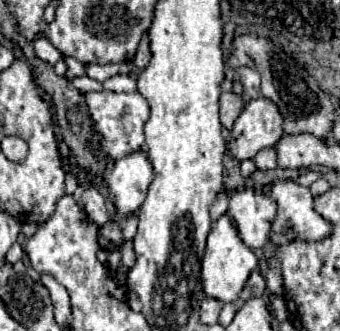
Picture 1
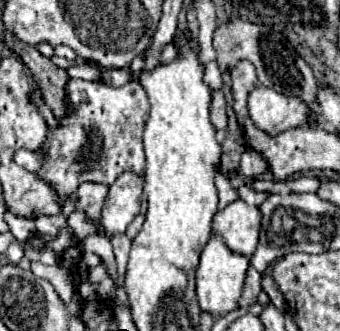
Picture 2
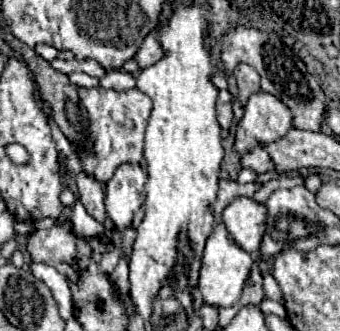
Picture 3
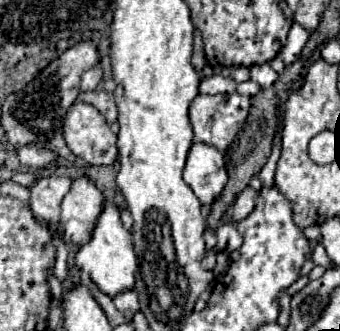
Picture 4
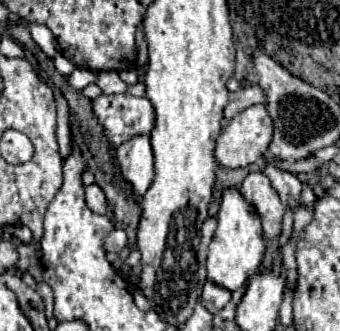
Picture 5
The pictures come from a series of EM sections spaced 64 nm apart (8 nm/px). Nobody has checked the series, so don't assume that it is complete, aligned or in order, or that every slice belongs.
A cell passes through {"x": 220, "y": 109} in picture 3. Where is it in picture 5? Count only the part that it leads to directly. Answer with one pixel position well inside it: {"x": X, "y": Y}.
{"x": 239, "y": 102}

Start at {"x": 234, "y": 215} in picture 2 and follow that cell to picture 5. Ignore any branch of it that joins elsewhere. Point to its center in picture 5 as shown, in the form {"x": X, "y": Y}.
{"x": 257, "y": 187}

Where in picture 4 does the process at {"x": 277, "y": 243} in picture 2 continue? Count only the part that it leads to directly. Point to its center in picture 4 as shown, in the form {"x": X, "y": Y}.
{"x": 46, "y": 194}

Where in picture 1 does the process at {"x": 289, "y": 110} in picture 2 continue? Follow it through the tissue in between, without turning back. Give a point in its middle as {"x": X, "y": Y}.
{"x": 259, "y": 125}

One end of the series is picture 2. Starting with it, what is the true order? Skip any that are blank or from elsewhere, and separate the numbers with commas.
2, 3, 1, 4, 5

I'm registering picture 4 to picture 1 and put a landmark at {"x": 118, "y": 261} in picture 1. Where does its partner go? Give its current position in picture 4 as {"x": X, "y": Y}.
{"x": 221, "y": 261}

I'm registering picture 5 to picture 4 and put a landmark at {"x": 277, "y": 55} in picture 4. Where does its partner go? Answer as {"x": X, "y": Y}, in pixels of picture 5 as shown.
{"x": 62, "y": 55}

